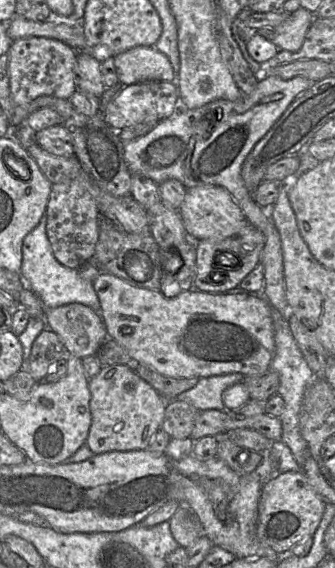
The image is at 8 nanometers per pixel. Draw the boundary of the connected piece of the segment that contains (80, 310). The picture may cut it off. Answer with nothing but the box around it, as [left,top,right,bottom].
[45,303,109,358]

